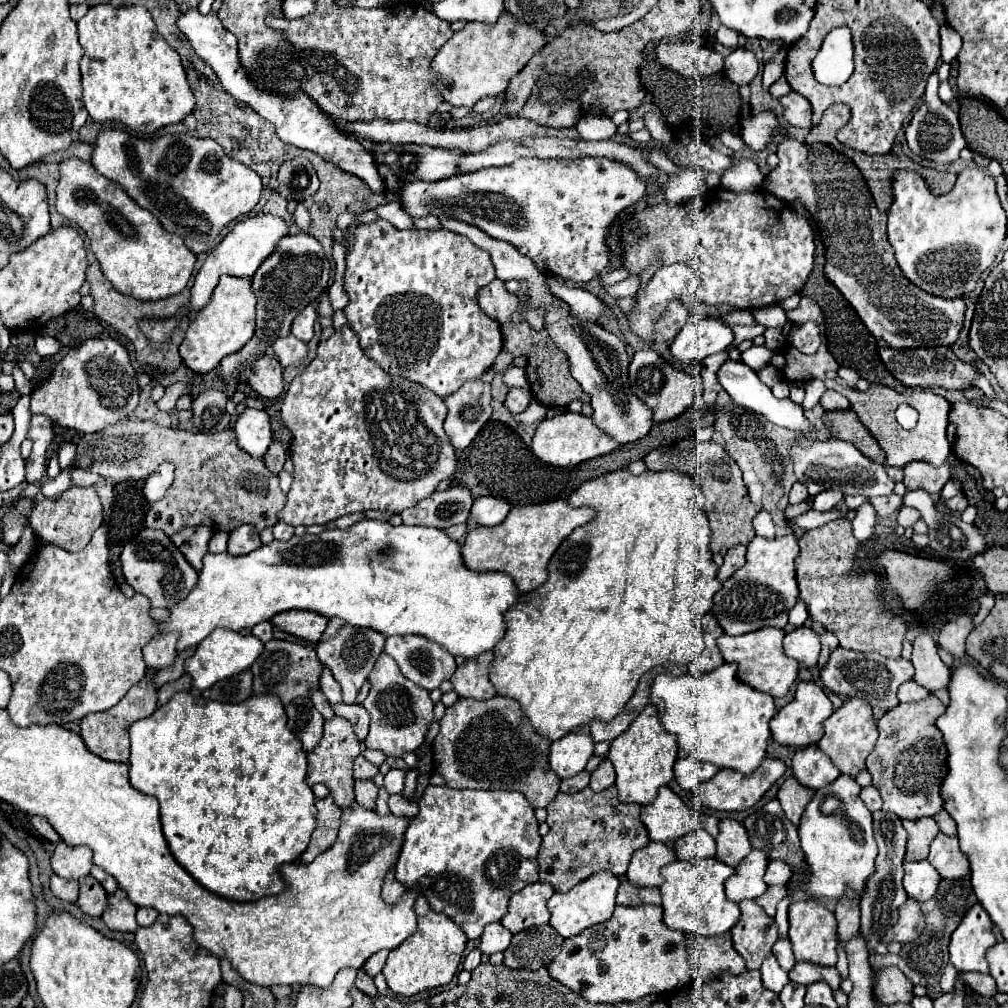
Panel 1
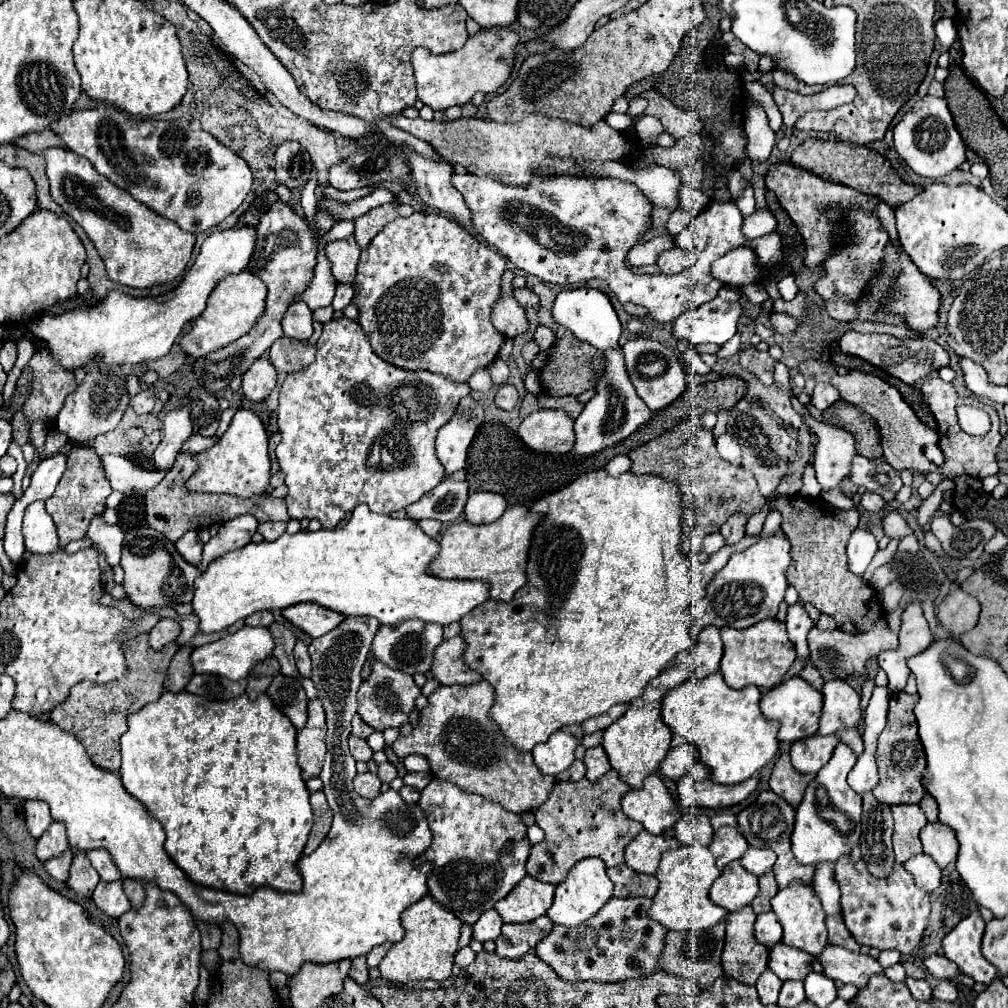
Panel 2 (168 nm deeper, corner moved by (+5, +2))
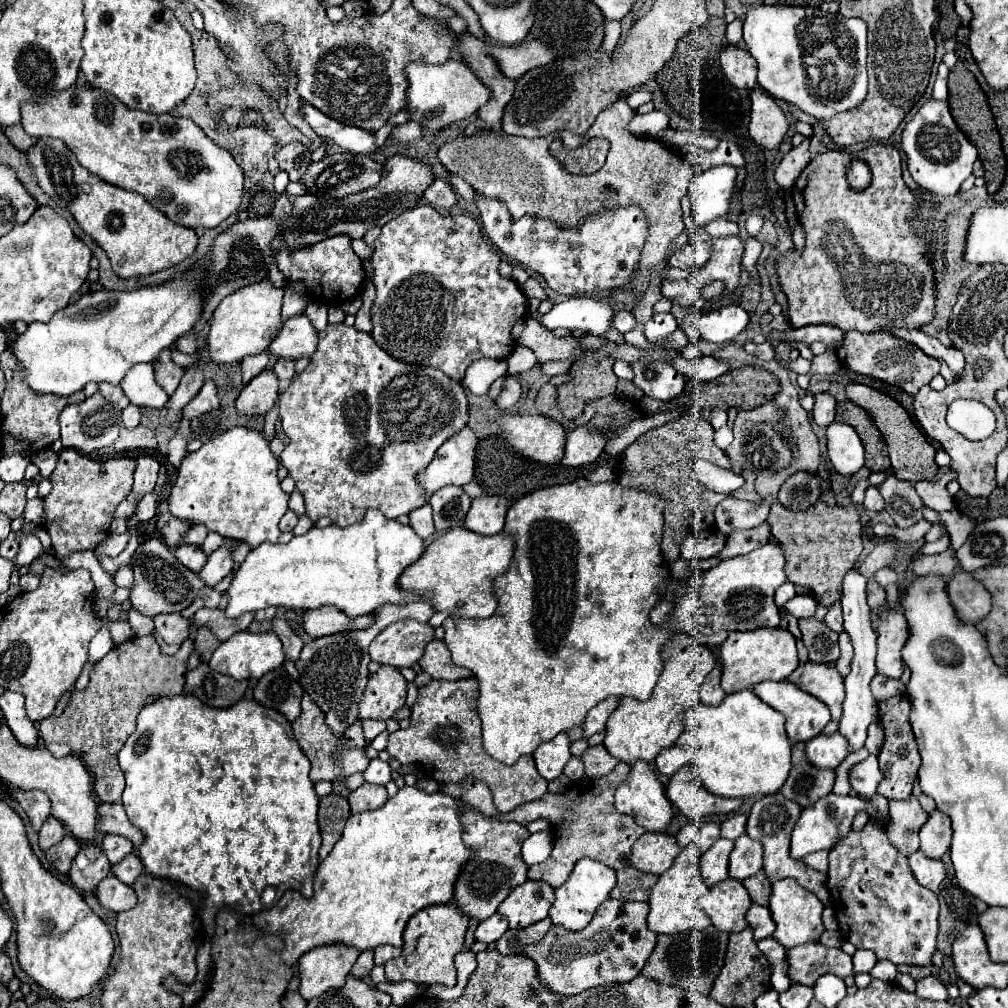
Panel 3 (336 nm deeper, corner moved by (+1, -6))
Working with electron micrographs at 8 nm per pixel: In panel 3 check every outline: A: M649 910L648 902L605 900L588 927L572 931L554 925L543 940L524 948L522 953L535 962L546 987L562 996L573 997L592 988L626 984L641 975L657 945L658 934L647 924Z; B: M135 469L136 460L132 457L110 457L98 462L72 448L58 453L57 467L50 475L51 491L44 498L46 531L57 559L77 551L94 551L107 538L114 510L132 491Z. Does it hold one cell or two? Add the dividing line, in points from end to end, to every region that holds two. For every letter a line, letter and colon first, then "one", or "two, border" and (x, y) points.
A: one
B: one

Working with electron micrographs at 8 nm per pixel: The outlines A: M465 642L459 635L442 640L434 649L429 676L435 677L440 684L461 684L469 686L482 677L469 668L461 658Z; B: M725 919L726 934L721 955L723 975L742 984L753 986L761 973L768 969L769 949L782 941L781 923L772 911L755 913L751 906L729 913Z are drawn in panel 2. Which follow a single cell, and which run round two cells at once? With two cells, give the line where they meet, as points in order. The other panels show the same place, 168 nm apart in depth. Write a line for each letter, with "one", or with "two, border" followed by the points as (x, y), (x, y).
A: one
B: two, border (757, 913), (753, 920), (753, 935), (768, 949)

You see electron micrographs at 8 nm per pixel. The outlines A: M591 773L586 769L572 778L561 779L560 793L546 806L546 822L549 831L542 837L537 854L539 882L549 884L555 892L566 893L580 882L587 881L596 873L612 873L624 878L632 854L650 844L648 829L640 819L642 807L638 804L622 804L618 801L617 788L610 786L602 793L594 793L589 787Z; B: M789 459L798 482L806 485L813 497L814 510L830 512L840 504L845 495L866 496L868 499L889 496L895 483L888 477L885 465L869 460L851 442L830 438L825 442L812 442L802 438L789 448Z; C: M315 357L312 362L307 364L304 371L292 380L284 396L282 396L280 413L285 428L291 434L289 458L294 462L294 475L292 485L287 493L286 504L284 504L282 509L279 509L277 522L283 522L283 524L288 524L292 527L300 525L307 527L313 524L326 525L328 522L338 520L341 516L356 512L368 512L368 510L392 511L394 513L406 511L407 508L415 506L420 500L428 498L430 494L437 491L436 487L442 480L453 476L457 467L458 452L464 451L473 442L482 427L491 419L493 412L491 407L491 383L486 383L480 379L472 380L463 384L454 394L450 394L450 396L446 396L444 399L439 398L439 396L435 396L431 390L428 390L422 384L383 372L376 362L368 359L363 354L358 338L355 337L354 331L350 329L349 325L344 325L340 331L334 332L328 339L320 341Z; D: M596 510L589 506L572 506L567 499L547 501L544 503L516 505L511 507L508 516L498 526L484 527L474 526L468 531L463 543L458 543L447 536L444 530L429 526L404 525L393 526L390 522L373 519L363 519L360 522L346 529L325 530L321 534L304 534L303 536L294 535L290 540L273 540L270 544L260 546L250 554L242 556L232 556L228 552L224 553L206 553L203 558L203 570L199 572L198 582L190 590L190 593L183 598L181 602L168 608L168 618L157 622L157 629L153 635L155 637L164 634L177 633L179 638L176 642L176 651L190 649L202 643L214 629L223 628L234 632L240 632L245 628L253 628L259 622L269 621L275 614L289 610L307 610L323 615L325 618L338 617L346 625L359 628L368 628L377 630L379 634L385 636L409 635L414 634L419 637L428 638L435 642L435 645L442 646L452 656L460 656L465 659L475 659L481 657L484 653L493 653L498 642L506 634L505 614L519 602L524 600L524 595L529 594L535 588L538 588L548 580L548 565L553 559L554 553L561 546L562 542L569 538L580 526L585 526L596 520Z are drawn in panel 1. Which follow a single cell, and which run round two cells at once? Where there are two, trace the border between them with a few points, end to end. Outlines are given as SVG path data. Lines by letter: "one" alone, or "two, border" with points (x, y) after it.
A: two, border (588, 787), (586, 786), (574, 793), (560, 791)
B: two, border (845, 494), (838, 488), (830, 488), (821, 491), (813, 497)
C: two, border (443, 399), (446, 406), (443, 429), (449, 442), (458, 451)
D: two, border (462, 544), (461, 557), (470, 569), (504, 571), (523, 595)

